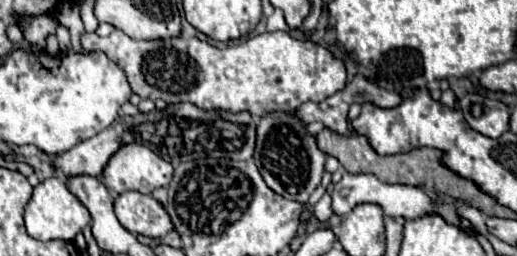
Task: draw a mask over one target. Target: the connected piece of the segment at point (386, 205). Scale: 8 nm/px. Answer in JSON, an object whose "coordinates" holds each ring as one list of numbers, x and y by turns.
{"coordinates":[[345,171,341,181,335,185,331,197,333,197,333,213,337,213,337,215,347,215,355,205,361,205,361,203,375,203,375,205,383,207,387,217,417,219,429,211,437,211,439,215,445,215,445,219,449,219,449,223,459,225,459,213,455,211,455,207,451,203,443,201,441,205,435,205,423,189,411,187,411,185,389,185,389,183,379,181,375,175,351,175]]}

